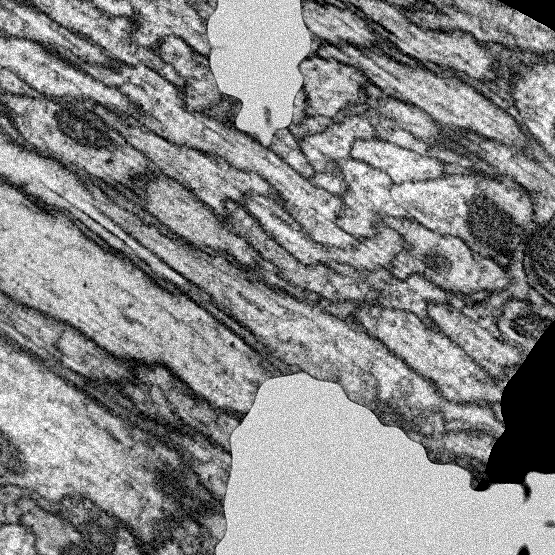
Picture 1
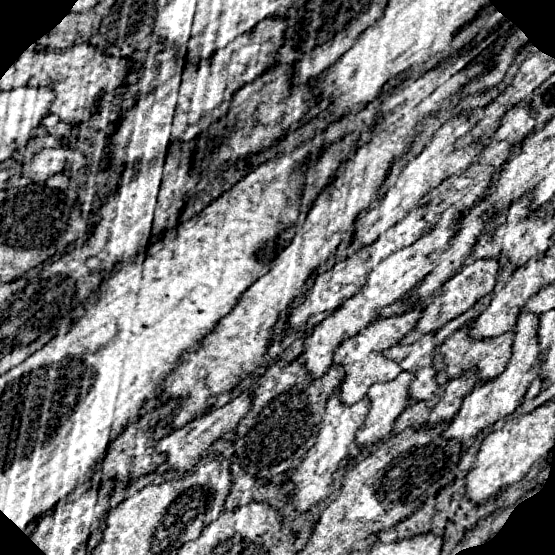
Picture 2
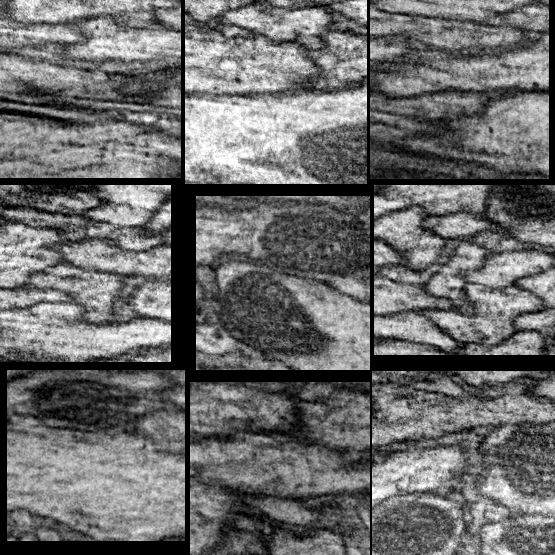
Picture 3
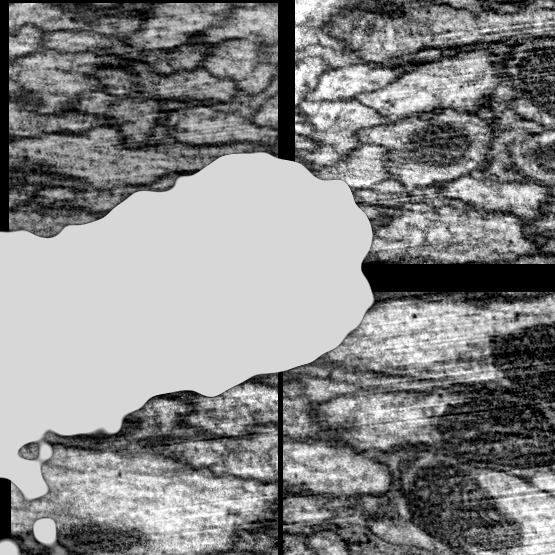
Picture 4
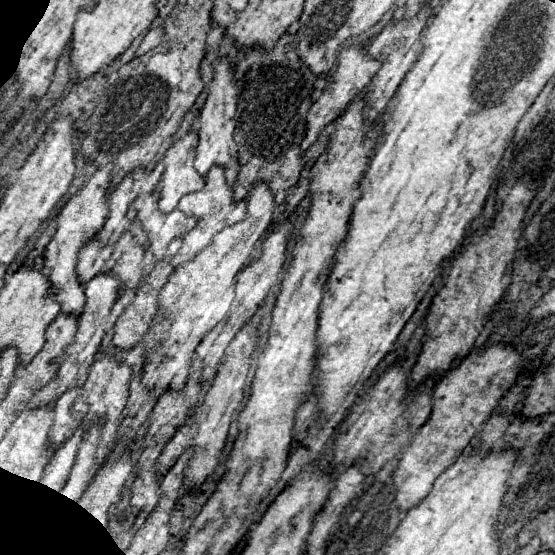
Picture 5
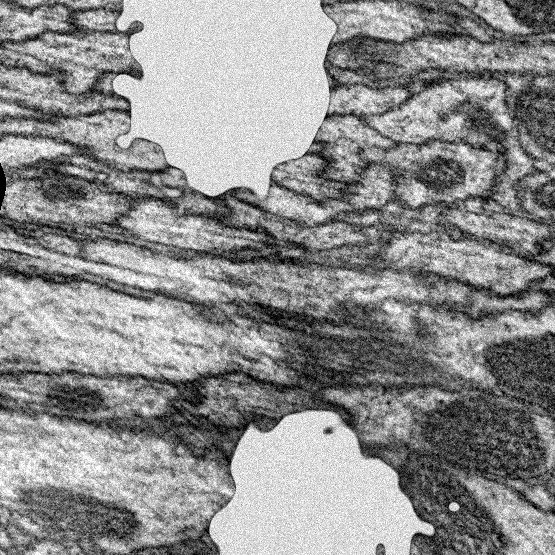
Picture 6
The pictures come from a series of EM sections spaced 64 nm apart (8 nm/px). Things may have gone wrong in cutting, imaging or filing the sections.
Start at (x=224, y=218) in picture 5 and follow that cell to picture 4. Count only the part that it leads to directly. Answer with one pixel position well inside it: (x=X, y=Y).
(x=336, y=124)

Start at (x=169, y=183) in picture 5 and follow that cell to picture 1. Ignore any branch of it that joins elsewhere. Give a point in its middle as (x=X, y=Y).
(x=403, y=165)

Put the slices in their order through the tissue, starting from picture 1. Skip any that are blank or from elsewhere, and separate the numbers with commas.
1, 6, 4, 3, 2, 5

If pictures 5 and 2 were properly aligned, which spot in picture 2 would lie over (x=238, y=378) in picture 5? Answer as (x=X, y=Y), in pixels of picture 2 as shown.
(x=402, y=187)

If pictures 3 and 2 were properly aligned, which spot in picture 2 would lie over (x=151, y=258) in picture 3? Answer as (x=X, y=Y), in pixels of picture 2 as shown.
(x=500, y=315)

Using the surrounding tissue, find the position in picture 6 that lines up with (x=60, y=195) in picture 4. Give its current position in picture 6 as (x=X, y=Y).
(x=60, y=174)

